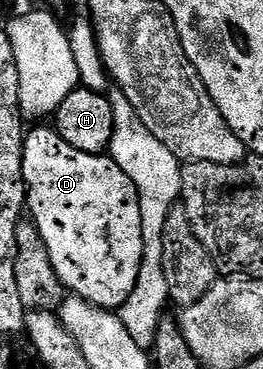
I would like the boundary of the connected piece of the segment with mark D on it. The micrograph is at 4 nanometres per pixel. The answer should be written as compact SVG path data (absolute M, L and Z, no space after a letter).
M43 126L32 127L35 129L33 129L32 132L30 129L30 131L26 133L25 139L23 141L23 181L25 181L25 183L27 184L26 207L29 209L30 215L33 217L36 226L39 228L41 238L45 238L45 246L49 246L49 258L53 258L53 266L57 270L57 278L61 278L61 282L63 283L64 289L66 289L68 293L80 296L83 299L87 300L89 303L96 304L96 306L101 308L106 308L110 310L122 309L123 304L129 298L129 294L133 294L133 290L137 286L137 282L139 281L139 275L141 274L141 262L143 261L143 227L141 226L141 206L139 205L139 195L137 194L137 190L133 186L133 182L129 178L129 174L125 174L125 170L121 170L121 166L117 166L117 162L115 160L112 160L110 155L95 155L93 153L82 153L81 150L77 150L73 146L69 145L69 143L65 142L64 138L61 138L58 135L54 127L39 127Z

